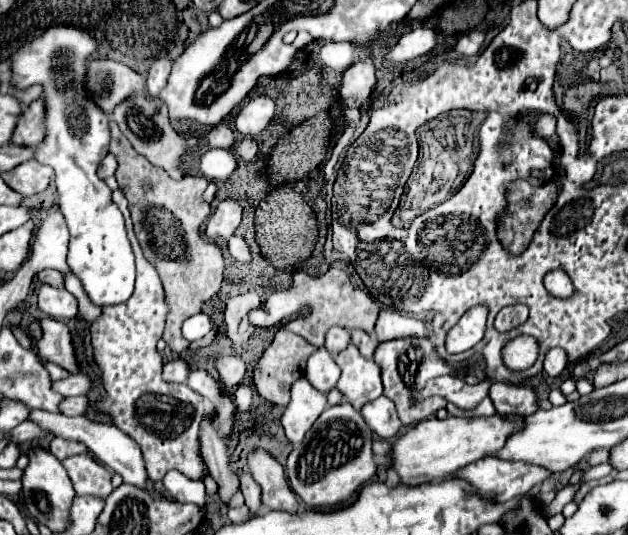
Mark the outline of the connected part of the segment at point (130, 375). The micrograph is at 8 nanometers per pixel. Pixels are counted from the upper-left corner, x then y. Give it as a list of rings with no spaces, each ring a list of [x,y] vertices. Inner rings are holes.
[[[119,188],[113,192],[113,202],[125,216],[125,228],[137,262],[137,282],[135,292],[127,302],[103,306],[101,316],[91,324],[91,342],[95,360],[103,372],[105,388],[105,396],[95,400],[95,408],[109,414],[113,424],[141,446],[151,480],[161,480],[169,470],[179,470],[193,480],[201,480],[203,462],[199,458],[199,426],[205,416],[203,398],[187,384],[169,384],[161,378],[163,360],[155,348],[167,316],[161,280],[143,256],[129,218],[127,198]]]

